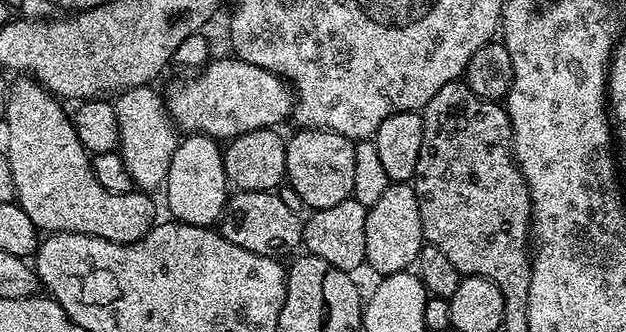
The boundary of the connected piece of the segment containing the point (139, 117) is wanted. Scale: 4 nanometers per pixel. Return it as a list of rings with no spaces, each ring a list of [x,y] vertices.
[[[155,87],[126,88],[115,97],[120,130],[120,157],[126,162],[126,168],[132,175],[132,183],[137,189],[159,189],[168,177],[170,158],[178,143],[178,129],[168,114],[165,97],[155,92]]]

